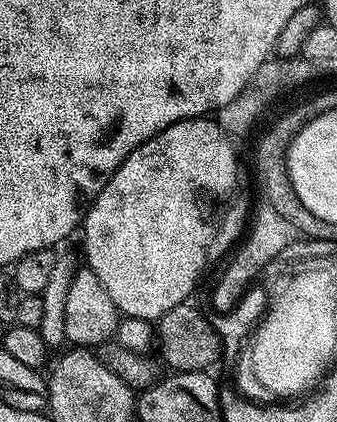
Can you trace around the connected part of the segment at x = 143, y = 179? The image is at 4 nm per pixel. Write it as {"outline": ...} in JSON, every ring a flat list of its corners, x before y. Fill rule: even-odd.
{"outline":[[204,116,202,118,186,118,185,120,181,120,161,132,157,132,157,136,145,140,145,144,141,144,135,149,135,151,111,173,110,178,107,179,105,188,101,188,99,195,88,205,87,212,84,214,81,223,83,250,87,253,85,266,86,269,97,272,97,280,101,280,101,284,105,284,105,292,109,292,109,296,113,299,113,304,118,308,120,315,129,318,157,320,165,312,184,305,184,303,190,299,187,297,194,292,195,285,199,282,199,277,205,274,205,268,203,266,203,246,207,246,207,226,203,223,203,218,199,218,197,192,199,190,222,188,222,186,227,186,227,182,231,182,231,162,237,157,237,151,231,147,231,142,232,139,226,131,219,126,218,121,212,120,210,117]]}

